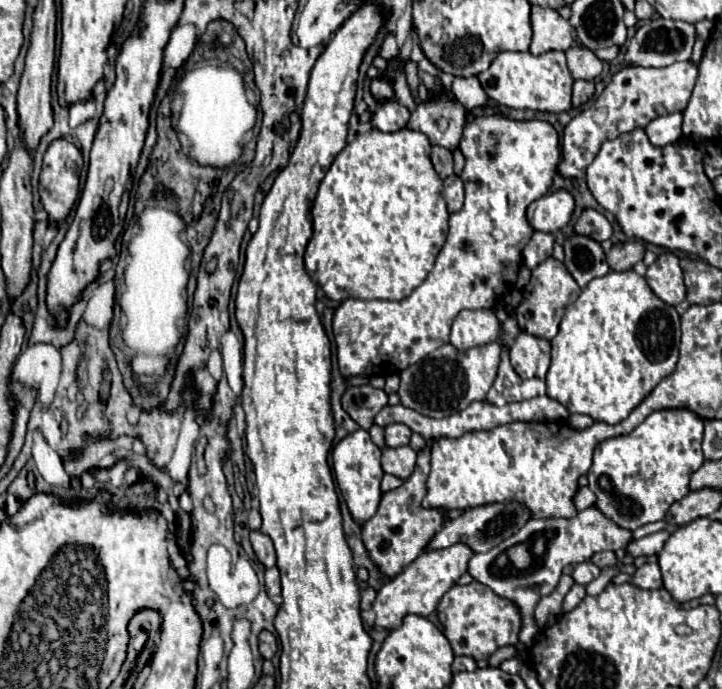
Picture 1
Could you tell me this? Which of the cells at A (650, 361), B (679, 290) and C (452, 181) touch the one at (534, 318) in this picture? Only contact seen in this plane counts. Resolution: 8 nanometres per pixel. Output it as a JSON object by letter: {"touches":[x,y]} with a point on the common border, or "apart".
{"A":{"touches":[563,314]},"B":"apart","C":"apart"}

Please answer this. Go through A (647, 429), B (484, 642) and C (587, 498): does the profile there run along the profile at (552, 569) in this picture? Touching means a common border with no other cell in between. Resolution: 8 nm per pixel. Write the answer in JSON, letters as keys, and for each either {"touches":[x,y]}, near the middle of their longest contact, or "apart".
{"A":{"touches":[611,519]},"B":{"touches":[503,597]},"C":{"touches":[585,508]}}

